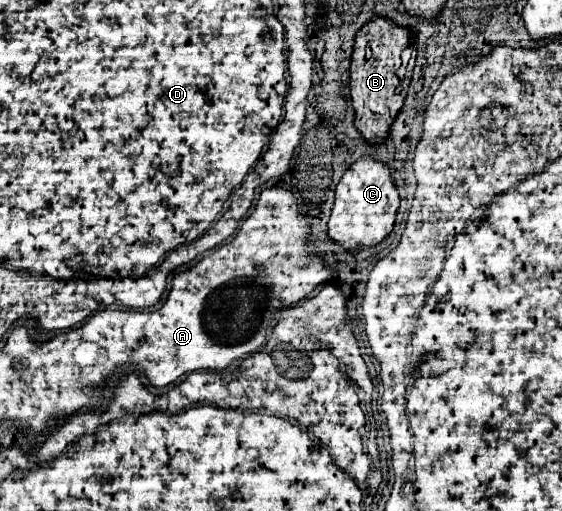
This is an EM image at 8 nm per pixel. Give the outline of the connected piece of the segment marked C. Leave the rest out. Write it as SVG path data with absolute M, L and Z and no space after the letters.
M361 157L349 167L349 171L341 177L337 185L335 205L331 211L327 233L345 251L379 245L391 233L397 209L399 209L399 195L389 169L371 157Z

